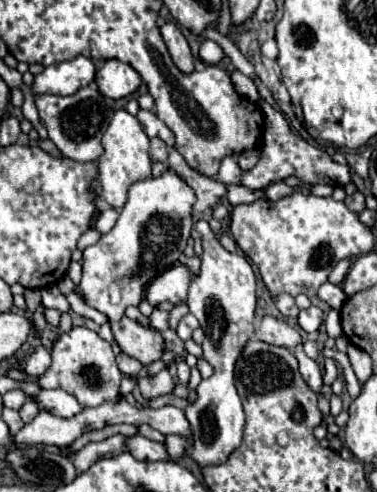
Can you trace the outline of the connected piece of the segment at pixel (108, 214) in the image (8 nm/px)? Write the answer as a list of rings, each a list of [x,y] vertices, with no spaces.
[[[105,209],[105,211],[101,211],[101,215],[97,217],[97,223],[95,223],[95,229],[101,233],[101,235],[105,235],[105,233],[109,233],[115,225],[115,221],[117,221],[117,217],[119,217],[119,213],[117,213],[117,209]]]

